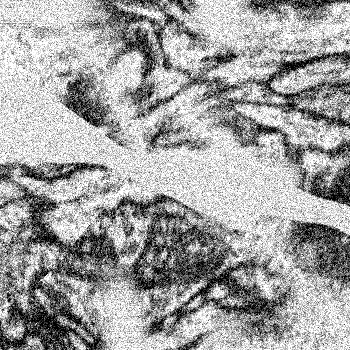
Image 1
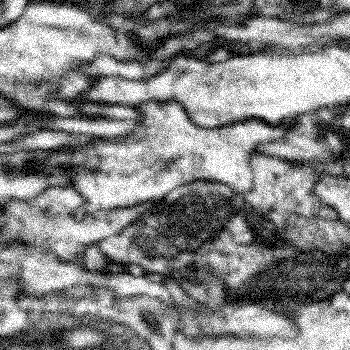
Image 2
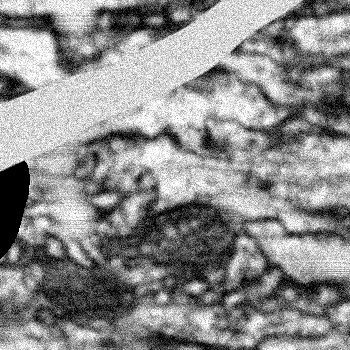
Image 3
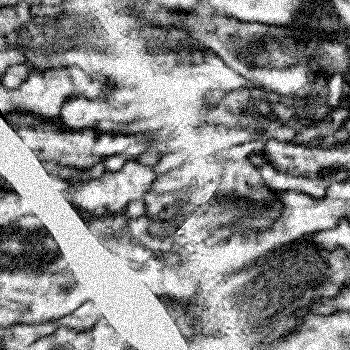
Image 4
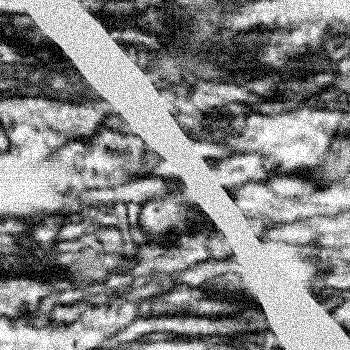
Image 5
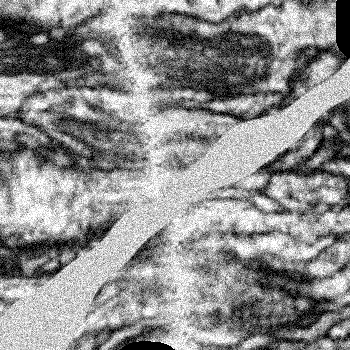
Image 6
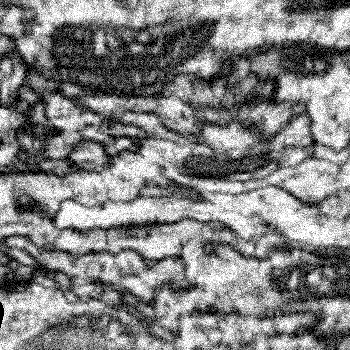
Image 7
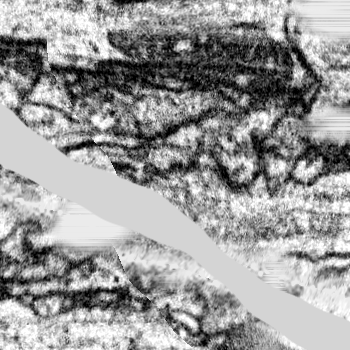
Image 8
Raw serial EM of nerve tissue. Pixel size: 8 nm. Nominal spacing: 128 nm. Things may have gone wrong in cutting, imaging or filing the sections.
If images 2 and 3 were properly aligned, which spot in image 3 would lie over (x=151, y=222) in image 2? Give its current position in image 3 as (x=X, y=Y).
(x=230, y=233)

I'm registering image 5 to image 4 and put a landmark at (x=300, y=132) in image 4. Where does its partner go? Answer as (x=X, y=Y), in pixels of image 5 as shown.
(x=304, y=101)

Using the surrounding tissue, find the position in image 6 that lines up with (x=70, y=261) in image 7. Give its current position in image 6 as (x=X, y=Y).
(x=317, y=288)

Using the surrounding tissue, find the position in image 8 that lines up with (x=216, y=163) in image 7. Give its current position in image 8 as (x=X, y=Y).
(x=155, y=159)

